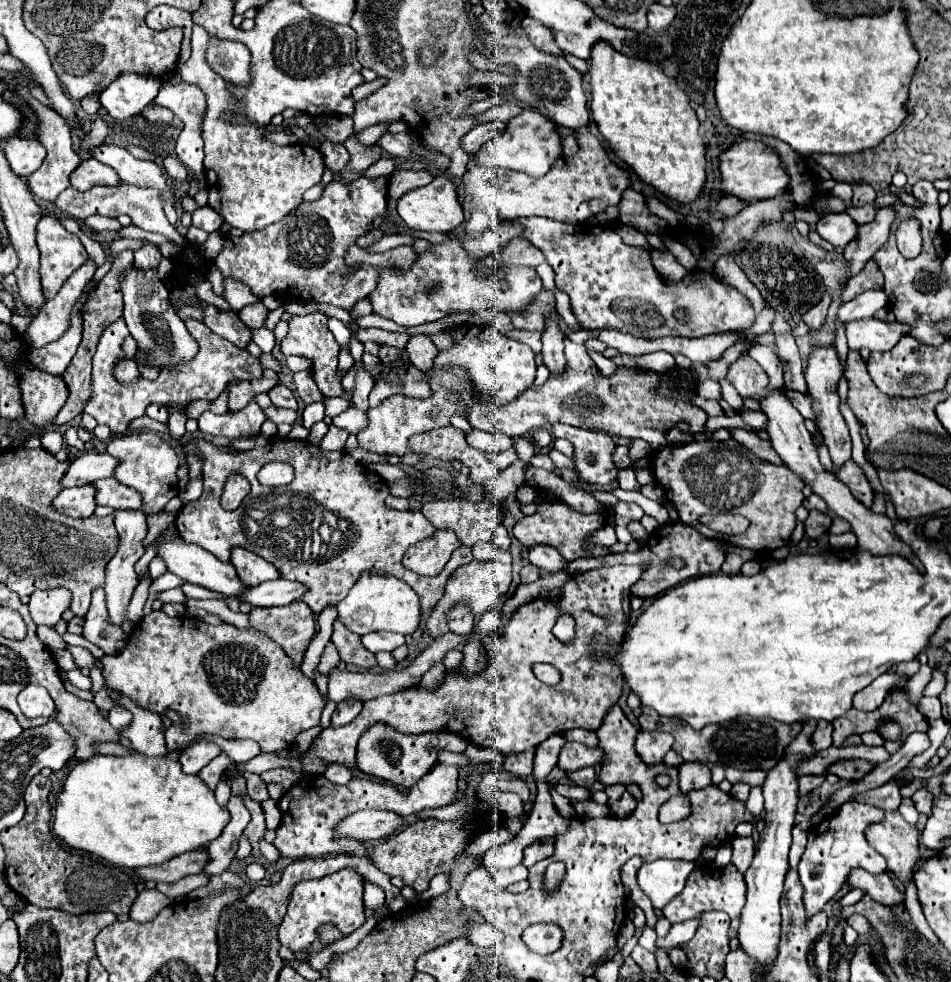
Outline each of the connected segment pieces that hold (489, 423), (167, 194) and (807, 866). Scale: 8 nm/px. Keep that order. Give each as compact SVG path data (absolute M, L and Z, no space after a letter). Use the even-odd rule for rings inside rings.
M557 316L558 325L564 333L564 352L566 352L566 374L564 378L548 378L544 386L536 388L530 386L528 394L516 398L508 406L476 406L470 412L468 422L482 430L482 432L502 432L510 438L526 436L534 428L550 426L556 422L586 428L586 430L602 430L612 436L626 436L626 438L642 438L650 442L654 450L666 446L666 430L670 430L676 422L688 422L692 434L700 432L706 422L706 412L698 410L696 406L688 404L686 400L662 398L654 394L654 386L660 380L666 380L672 390L680 394L692 394L696 388L696 378L690 370L672 368L664 374L654 372L634 372L628 368L618 368L614 376L606 378L598 372L588 350L584 344L570 342L568 334L571 330L567 327L561 316Z
M100 144L90 148L90 154L100 160L106 166L112 166L120 180L134 184L134 186L154 186L156 190L160 190L162 198L164 198L164 212L168 218L176 218L176 208L174 208L174 192L172 192L172 184L164 180L162 170L150 162L150 160L136 160L132 158L132 154L126 148L120 146L110 146L110 144Z
M844 802L838 808L838 814L824 818L808 832L808 846L798 866L800 882L806 890L804 894L806 912L810 914L820 912L826 906L826 902L842 888L852 868L864 868L872 874L880 874L886 870L886 860L874 848L870 848L864 838L864 828L872 822L880 822L882 818L884 812L880 808L858 802Z

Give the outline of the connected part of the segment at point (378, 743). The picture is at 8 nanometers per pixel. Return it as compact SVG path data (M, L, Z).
M374 724L368 728L360 740L358 740L358 752L356 752L356 766L372 776L386 778L394 784L410 788L416 784L434 764L436 764L436 750L446 748L450 752L464 752L468 746L468 740L456 732L436 732L436 734L402 734L396 728L386 724Z

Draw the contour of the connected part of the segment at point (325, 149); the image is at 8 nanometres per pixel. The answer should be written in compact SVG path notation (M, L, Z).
M324 140L324 144L320 144L320 152L324 154L324 162L330 170L334 172L344 172L348 162L350 162L350 154L344 148L344 144L336 144L332 140Z

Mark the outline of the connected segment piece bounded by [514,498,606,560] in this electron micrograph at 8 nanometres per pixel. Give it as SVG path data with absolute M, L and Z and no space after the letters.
M536 498L536 502L538 502L536 514L524 516L524 520L516 524L516 526L514 526L514 536L516 536L524 546L528 546L528 548L530 548L532 544L536 544L536 542L550 544L550 546L554 546L566 560L576 560L576 558L580 558L580 556L584 556L584 538L586 538L592 530L604 526L604 522L606 522L606 518L604 518L602 514L590 514L590 516L586 516L586 514L578 514L578 512L574 512L574 510L568 510L568 506L564 506L560 500L554 500L554 502L552 502L552 500L540 500L540 498Z

